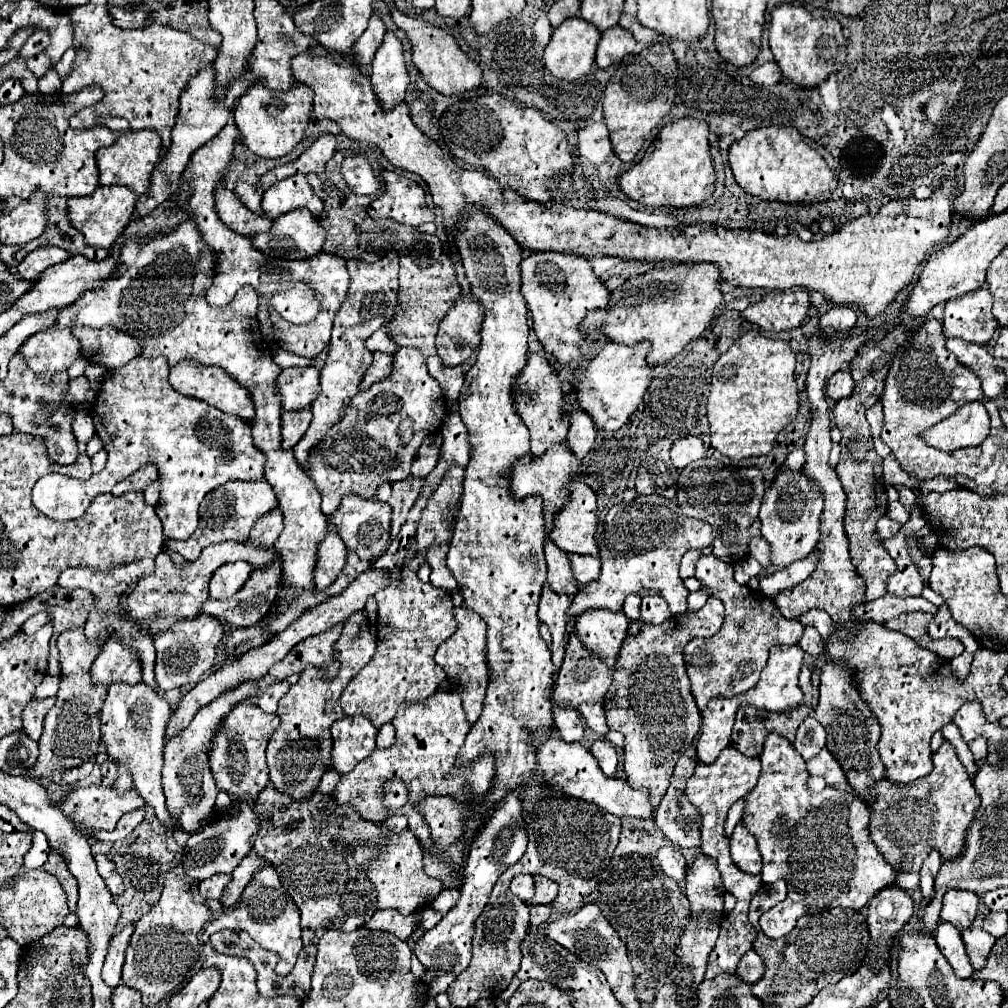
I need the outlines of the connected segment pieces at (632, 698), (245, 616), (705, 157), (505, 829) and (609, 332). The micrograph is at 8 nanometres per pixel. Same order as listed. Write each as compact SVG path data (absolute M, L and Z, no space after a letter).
M709 598L699 612L677 614L657 626L643 624L639 634L625 636L619 650L613 684L603 702L607 724L625 736L623 772L629 786L649 790L653 808L665 796L677 760L693 744L701 726L701 714L689 690L683 648L697 636L713 636L721 622L723 602Z
M275 558L273 562L269 562L267 566L255 568L253 574L249 576L249 580L245 582L245 586L229 600L207 600L205 606L201 608L205 614L215 616L219 622L227 622L227 624L235 624L235 626L253 626L257 624L263 616L269 614L271 606L275 604L275 596L277 596L277 588L281 584L281 560Z
M681 118L667 122L653 146L645 152L641 162L631 170L617 176L619 190L641 206L699 206L703 200L711 198L715 190L715 170L709 154L709 126L705 120Z
M509 792L505 800L497 806L489 822L479 830L471 844L471 852L467 856L467 868L465 868L465 884L461 888L461 898L457 906L447 912L439 924L431 930L427 930L417 942L415 942L415 954L419 962L425 966L425 970L433 976L443 976L447 972L461 974L469 962L471 962L471 938L473 938L473 924L475 918L483 912L487 898L497 882L497 878L515 862L521 860L527 846L527 834L523 828L521 818L521 800L519 792Z
M675 264L673 268L655 268L647 274L629 278L623 286L609 292L609 308L589 312L581 330L593 336L601 336L603 332L607 340L627 346L647 340L651 342L647 354L649 366L661 366L677 356L691 340L699 338L709 326L715 308L723 300L719 282L715 264Z

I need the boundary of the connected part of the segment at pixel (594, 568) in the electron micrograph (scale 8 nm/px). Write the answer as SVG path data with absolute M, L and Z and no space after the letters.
M571 554L569 556L575 578L579 584L587 584L599 578L601 574L601 560L599 556L581 556L581 554Z

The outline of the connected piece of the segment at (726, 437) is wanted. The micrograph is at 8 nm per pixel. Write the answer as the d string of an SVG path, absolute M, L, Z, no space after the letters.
M749 330L717 358L711 372L707 418L711 446L721 454L733 460L767 454L775 436L797 416L797 408L795 354L785 340L765 338L755 330Z

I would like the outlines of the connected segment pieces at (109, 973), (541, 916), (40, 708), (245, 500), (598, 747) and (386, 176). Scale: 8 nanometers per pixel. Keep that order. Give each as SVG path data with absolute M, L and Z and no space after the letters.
M125 926L121 934L117 934L111 940L109 946L109 954L105 958L105 966L103 966L103 982L111 988L115 988L121 982L121 968L123 968L123 960L125 960L125 948L129 944L129 938L133 934L133 926Z
M529 906L531 908L531 924L533 926L541 926L545 922L549 922L551 918L551 906Z
M45 698L39 702L31 702L23 710L23 730L29 738L39 740L39 736L43 732L43 718L47 716L47 712L53 704L55 704L55 698Z
M233 480L227 482L223 486L219 486L217 490L209 492L205 496L205 500L199 506L199 526L195 530L195 534L189 540L165 540L165 548L179 552L185 560L193 562L199 558L201 550L209 544L215 542L245 542L249 540L249 532L255 526L257 518L261 518L263 514L267 514L269 510L277 508L277 498L273 494L273 488L269 486L267 480L257 480L257 482L241 482L241 480Z
M595 740L591 746L591 754L597 758L605 776L613 776L617 770L617 752L609 740Z
M383 170L381 176L385 182L385 192L367 206L373 220L391 218L409 226L435 220L435 212L427 208L425 190L417 182L389 170Z

